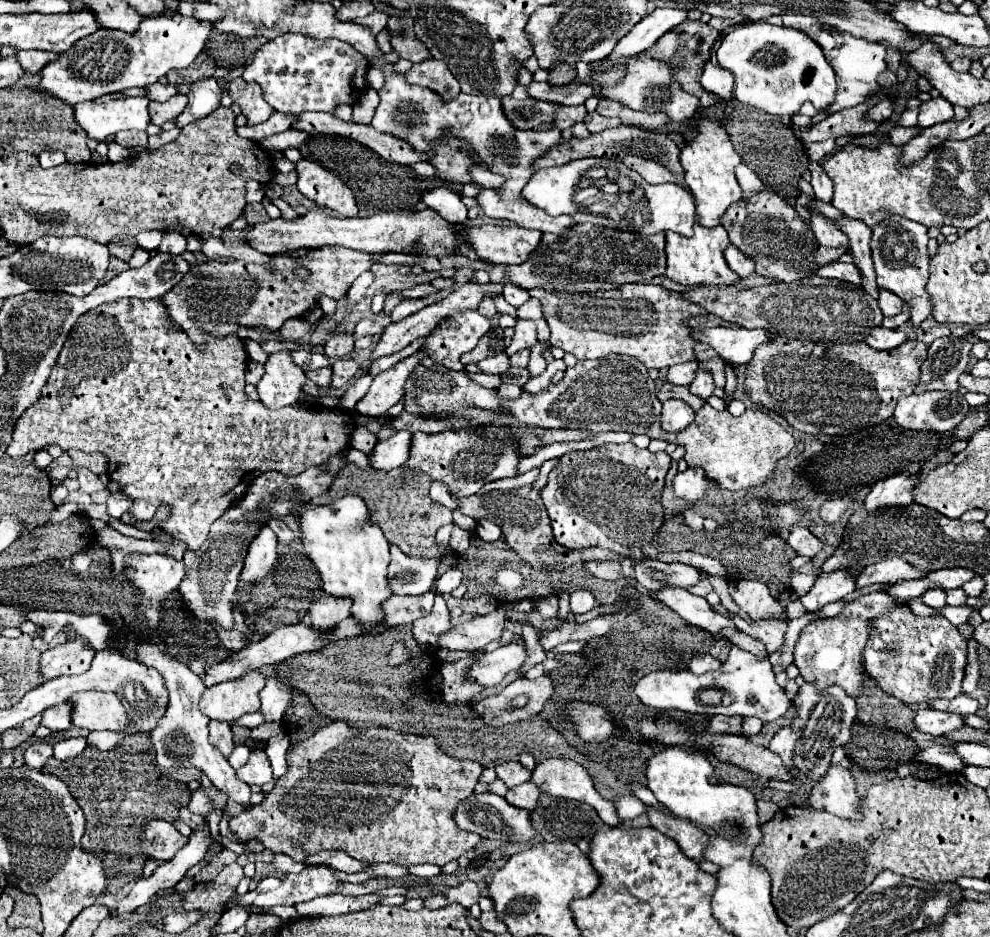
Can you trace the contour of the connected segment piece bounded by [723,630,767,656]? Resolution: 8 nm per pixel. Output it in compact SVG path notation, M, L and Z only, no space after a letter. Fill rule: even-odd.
M723 630L723 634L725 634L733 644L737 644L739 648L743 648L743 650L747 650L747 652L753 652L753 654L757 654L757 656L763 656L763 654L767 652L767 650L765 650L765 644L763 644L761 640L749 636L749 634L733 632L733 630Z

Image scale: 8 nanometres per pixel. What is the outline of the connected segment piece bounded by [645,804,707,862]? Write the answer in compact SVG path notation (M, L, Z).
M649 804L645 808L647 808L647 816L649 816L653 828L671 836L691 860L695 860L695 862L703 860L703 848L707 844L707 838L695 824L691 824L687 818L671 816L665 810L649 806Z

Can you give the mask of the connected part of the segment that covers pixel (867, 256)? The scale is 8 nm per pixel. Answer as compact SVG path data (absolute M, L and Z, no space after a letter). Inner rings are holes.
M841 216L839 220L841 230L847 234L849 238L849 248L851 254L855 256L855 266L861 270L863 274L863 288L877 298L879 286L875 282L875 270L873 270L873 262L871 262L871 250L869 250L869 240L871 240L871 228L867 224L863 224L861 220L853 220L849 216Z

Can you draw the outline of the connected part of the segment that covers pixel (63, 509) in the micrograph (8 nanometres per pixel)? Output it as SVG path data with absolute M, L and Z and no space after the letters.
M66 502L55 507L55 510L51 513L50 521L56 524L77 513L78 505L74 502Z

